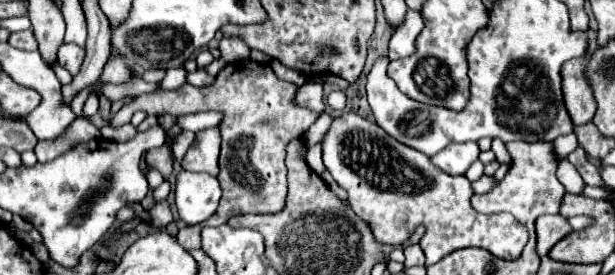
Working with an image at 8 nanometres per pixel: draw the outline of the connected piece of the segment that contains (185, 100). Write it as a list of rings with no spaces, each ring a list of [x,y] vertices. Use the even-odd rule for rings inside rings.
[[[242,59],[228,63],[208,87],[192,87],[182,85],[174,91],[158,89],[154,93],[138,95],[134,101],[126,103],[114,117],[112,125],[120,127],[130,123],[134,111],[144,111],[148,115],[187,115],[202,111],[218,111],[222,113],[222,121],[218,125],[222,137],[222,153],[220,153],[220,187],[222,197],[218,211],[214,217],[202,225],[186,225],[176,233],[178,243],[192,251],[200,249],[200,227],[220,226],[226,223],[232,215],[248,215],[248,213],[276,213],[284,209],[286,203],[286,145],[302,135],[318,117],[318,111],[304,109],[294,103],[298,87],[280,81],[272,67],[266,63],[256,63],[252,59]]]

